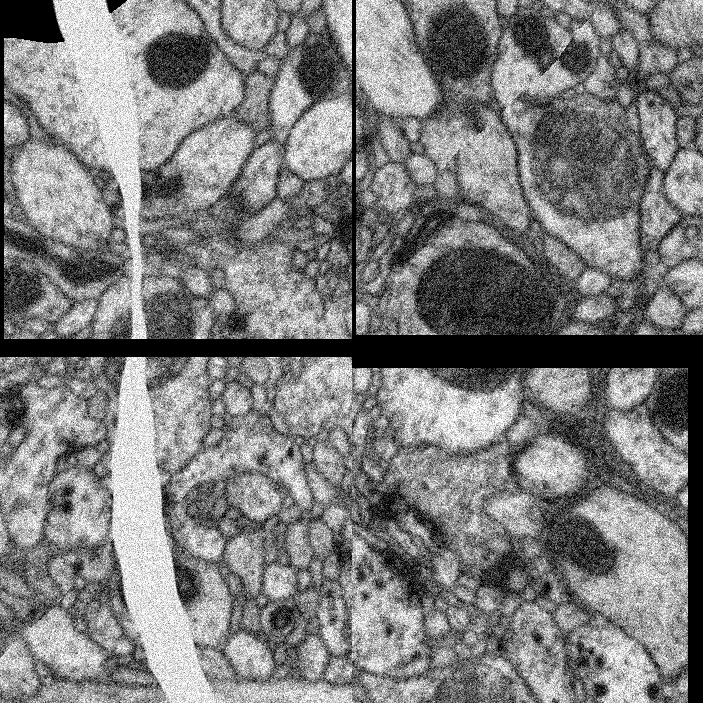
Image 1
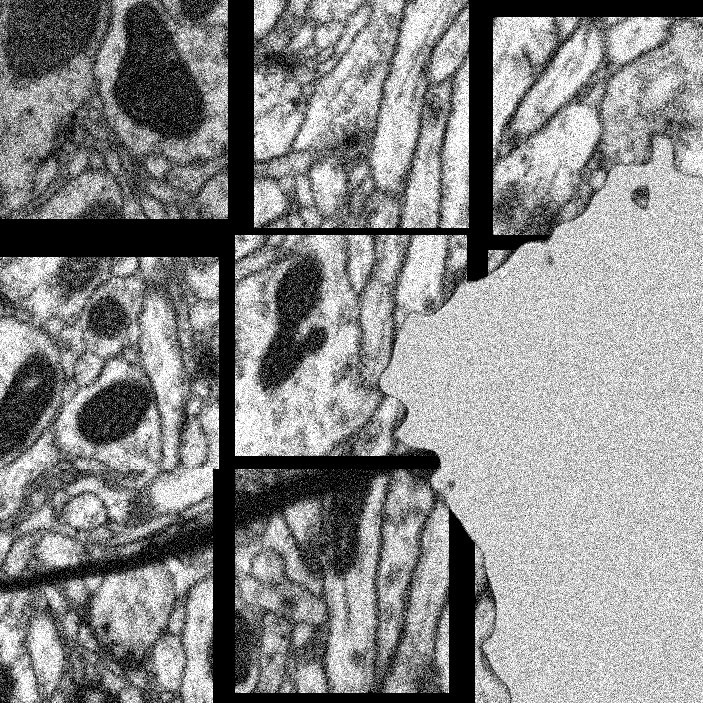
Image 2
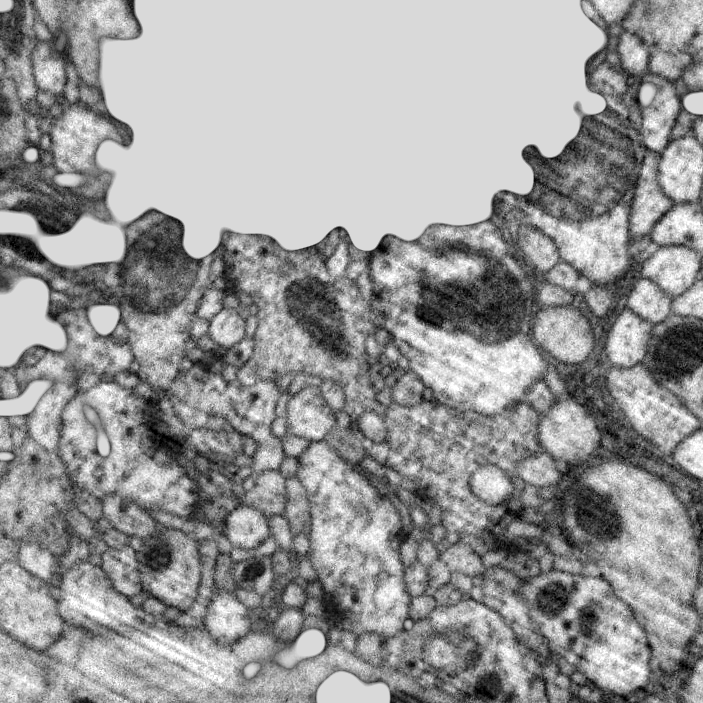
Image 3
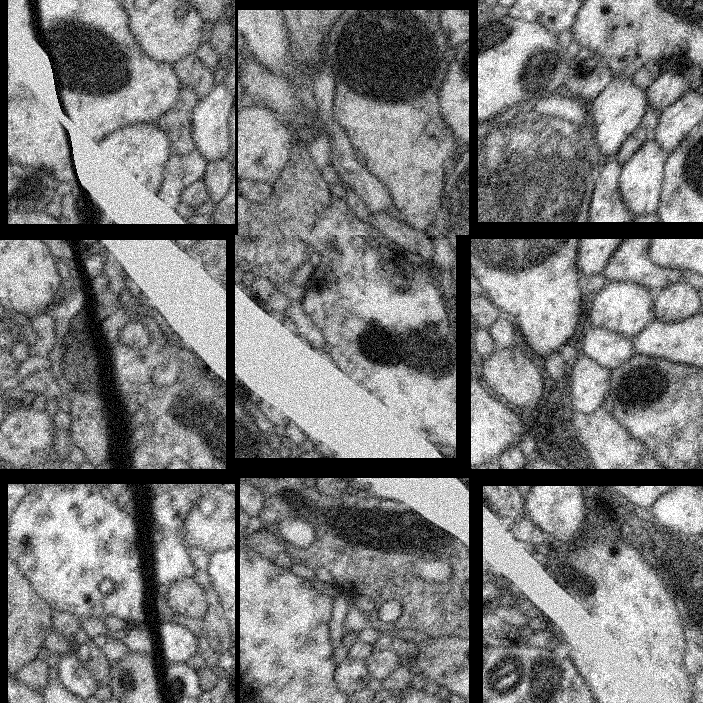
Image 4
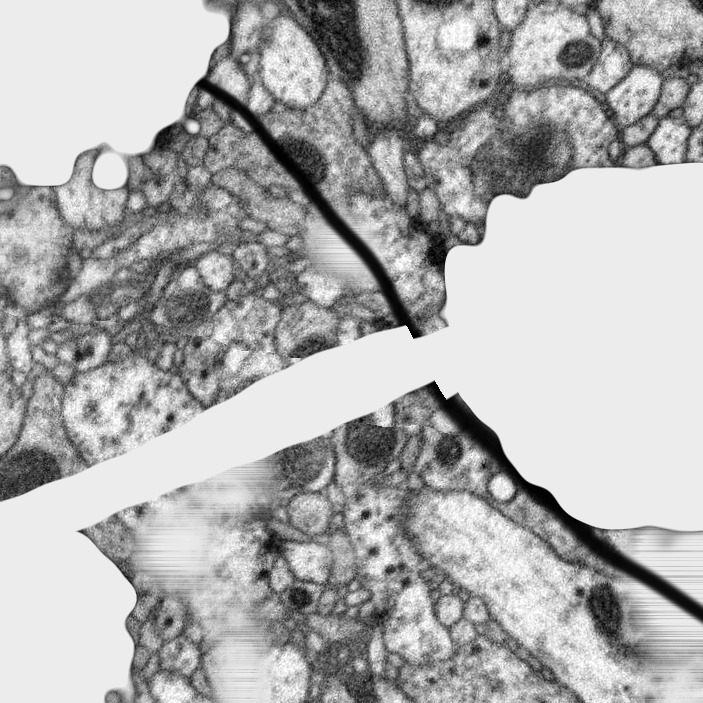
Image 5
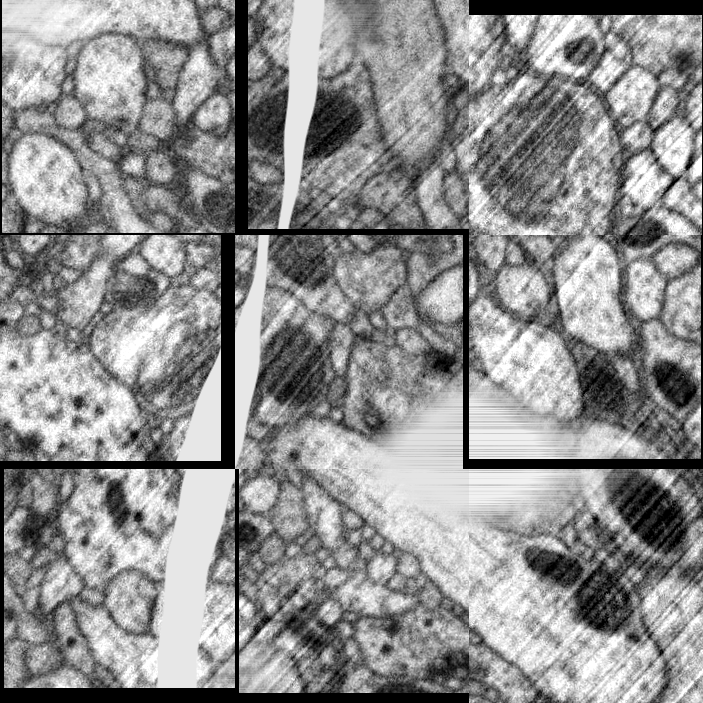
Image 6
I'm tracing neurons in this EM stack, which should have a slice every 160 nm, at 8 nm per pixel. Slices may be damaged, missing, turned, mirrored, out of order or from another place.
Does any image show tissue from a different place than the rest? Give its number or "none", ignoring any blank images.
2

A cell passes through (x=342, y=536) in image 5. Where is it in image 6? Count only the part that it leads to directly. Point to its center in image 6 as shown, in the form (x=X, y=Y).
(x=289, y=514)

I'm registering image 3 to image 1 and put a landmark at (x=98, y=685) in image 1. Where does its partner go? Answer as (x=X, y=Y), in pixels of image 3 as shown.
(x=114, y=620)

